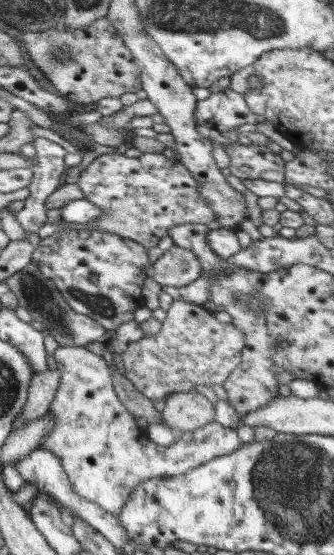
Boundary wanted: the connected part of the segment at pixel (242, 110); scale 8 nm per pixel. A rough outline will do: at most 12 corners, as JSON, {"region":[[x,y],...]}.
{"region":[[231,88],[197,100],[197,125],[214,132],[268,122]]}

